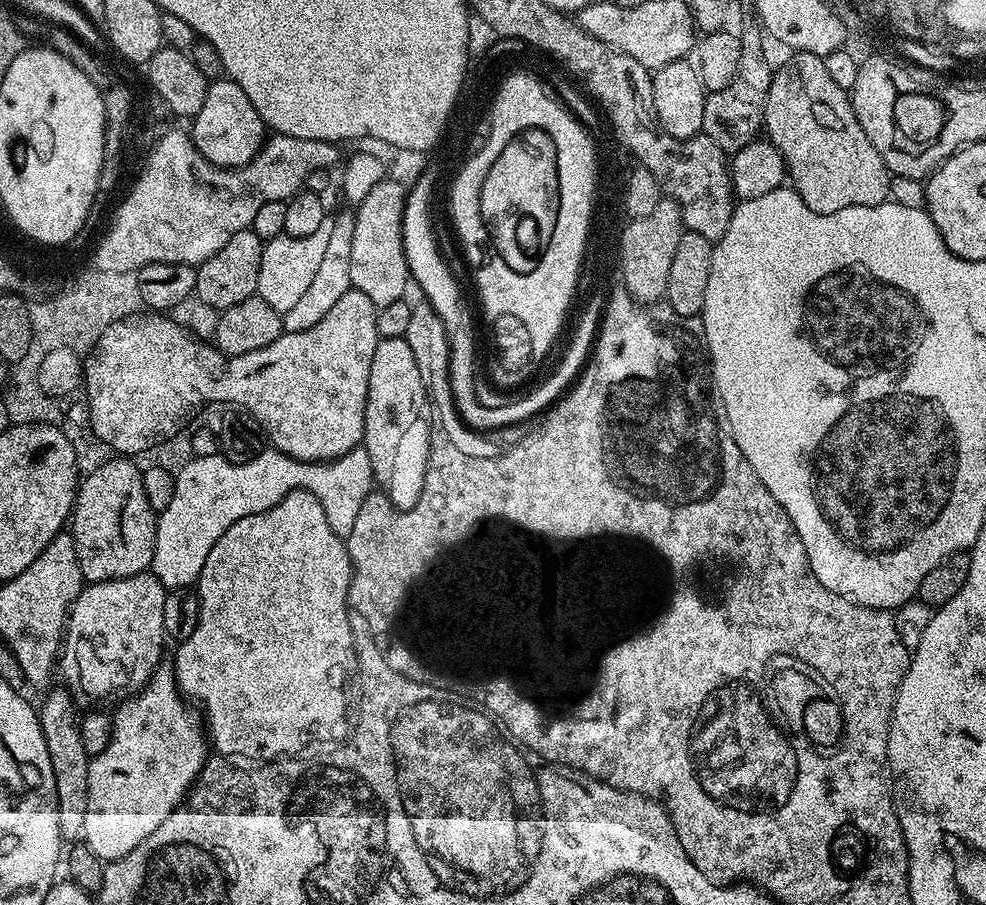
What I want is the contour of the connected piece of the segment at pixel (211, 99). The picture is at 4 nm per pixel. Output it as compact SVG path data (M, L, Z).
M227 78L209 83L206 102L202 102L202 110L191 118L190 125L197 150L218 167L242 168L259 154L266 141L266 125L258 110L254 110L254 102L246 98L242 86Z

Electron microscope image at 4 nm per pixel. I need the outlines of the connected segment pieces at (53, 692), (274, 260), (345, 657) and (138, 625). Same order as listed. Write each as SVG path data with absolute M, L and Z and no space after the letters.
M51 687L46 698L38 706L37 716L42 726L46 748L50 753L50 762L54 769L55 792L58 794L59 830L63 841L76 842L83 839L85 816L88 809L89 757L82 743L79 711L71 694L62 689Z
M326 214L318 230L304 238L282 235L265 243L262 264L259 266L257 296L268 306L274 307L276 312L282 314L290 310L306 294L332 232L331 218Z
M291 492L286 494L286 498L282 498L282 502L278 502L278 506L274 506L270 510L262 510L262 514L250 514L246 518L242 518L238 522L234 522L234 526L230 526L230 530L226 530L226 534L222 534L222 538L218 538L218 542L214 542L214 550L210 550L210 554L206 554L206 566L202 566L202 574L194 585L194 591L200 597L200 613L198 614L198 626L194 626L194 634L190 634L190 638L179 641L176 652L176 664L174 663L174 671L176 673L176 685L180 687L180 691L184 693L189 701L195 702L202 709L203 719L206 721L206 732L210 737L210 744L217 753L230 754L233 752L236 757L244 762L275 762L281 758L292 758L303 748L308 748L311 744L320 744L323 740L336 740L338 742L342 736L347 737L350 732L350 716L348 720L348 679L353 679L354 673L357 671L356 666L356 647L352 641L352 631L350 630L350 618L348 617L350 605L348 603L348 587L352 581L352 559L348 553L348 545L345 537L334 534L334 530L330 530L330 522L326 522L326 510L322 510L322 502L318 502L318 498L314 498L314 494L309 492Z
M150 570L117 580L92 582L81 588L78 598L72 601L68 609L66 652L72 655L82 695L104 700L115 692L135 694L147 684L149 676L161 663L160 655L164 652L164 644L166 645L162 606L166 606L167 597L168 592L162 582L158 582L158 578Z

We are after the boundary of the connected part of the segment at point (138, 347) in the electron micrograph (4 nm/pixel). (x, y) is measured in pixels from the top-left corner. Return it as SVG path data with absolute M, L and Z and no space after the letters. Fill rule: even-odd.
M349 288L338 302L334 302L334 307L326 313L326 318L314 322L310 330L298 330L297 332L284 332L270 346L262 346L262 350L250 350L250 354L238 354L237 356L228 356L221 352L219 348L213 346L209 341L202 340L190 330L178 326L178 322L172 320L171 315L161 314L151 310L144 310L139 314L122 318L112 325L106 326L101 336L92 345L83 361L83 383L82 392L88 395L88 404L86 403L87 417L90 419L90 428L101 439L98 439L105 449L119 454L124 458L136 458L155 444L166 442L166 438L174 438L185 431L184 428L207 404L228 404L224 406L235 406L239 411L248 412L259 422L261 433L266 437L267 443L276 451L286 454L295 460L336 460L342 454L350 450L361 447L364 438L364 411L366 410L366 394L370 386L370 362L374 362L374 350L376 343L382 337L378 334L376 325L377 307L362 290Z

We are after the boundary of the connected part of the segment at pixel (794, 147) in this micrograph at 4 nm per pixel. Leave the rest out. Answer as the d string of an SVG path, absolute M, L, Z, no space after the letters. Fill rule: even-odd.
M798 52L789 57L773 71L762 128L782 154L791 187L818 214L885 203L892 176L882 154L874 150L874 142L866 138L866 130L854 114L851 95L830 79L823 56Z

